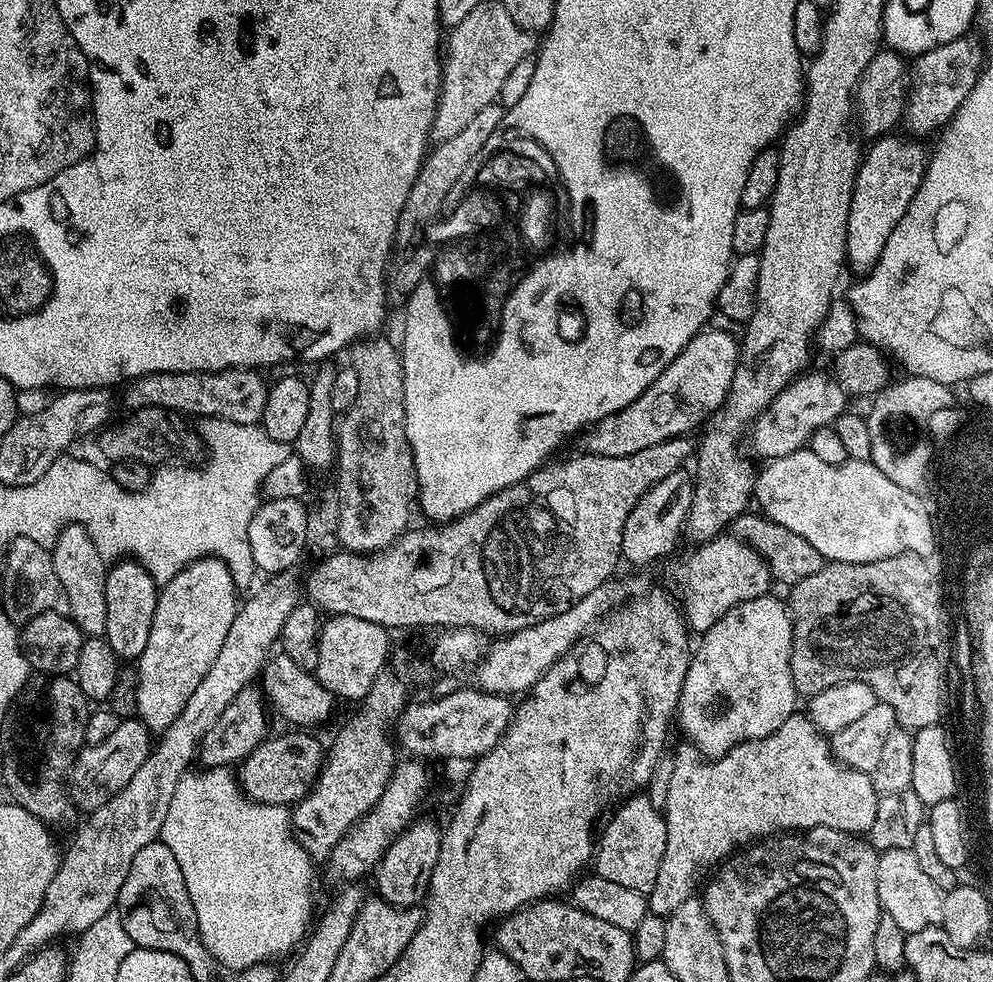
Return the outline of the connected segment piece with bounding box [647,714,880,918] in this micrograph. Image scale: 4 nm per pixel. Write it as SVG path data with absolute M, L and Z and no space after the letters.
M794 714L786 718L774 734L736 744L724 756L703 760L699 755L691 755L675 757L674 774L662 807L666 822L666 854L662 854L662 866L658 866L656 885L647 893L651 915L671 916L682 902L697 895L714 866L761 838L810 828L866 834L870 826L874 826L880 796L874 790L871 775L841 764L832 754L829 737L807 715Z

